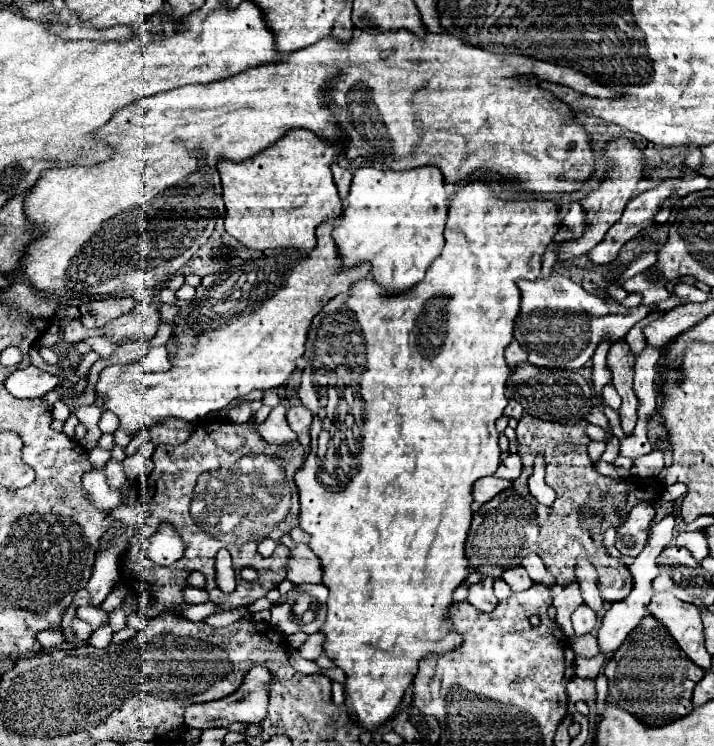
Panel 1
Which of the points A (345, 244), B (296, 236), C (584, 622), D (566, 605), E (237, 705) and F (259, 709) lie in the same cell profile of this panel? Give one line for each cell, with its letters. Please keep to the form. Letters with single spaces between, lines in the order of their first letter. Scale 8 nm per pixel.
A
B
C
D
E F

